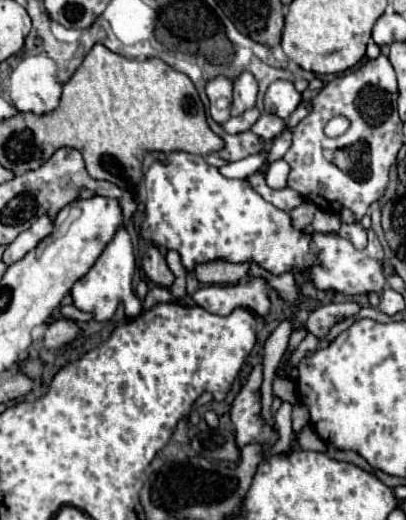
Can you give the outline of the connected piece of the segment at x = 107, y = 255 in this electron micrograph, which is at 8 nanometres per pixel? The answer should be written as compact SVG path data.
M119 227L113 239L105 245L93 267L73 285L73 305L85 313L93 313L95 321L109 321L119 304L125 307L126 316L133 318L143 311L141 300L136 296L133 285L133 245L125 227Z

